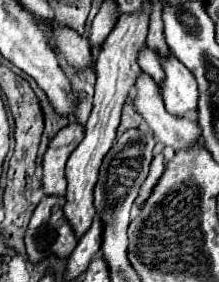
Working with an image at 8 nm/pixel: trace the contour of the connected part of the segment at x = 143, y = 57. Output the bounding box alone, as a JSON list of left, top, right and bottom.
[139,49,163,85]

